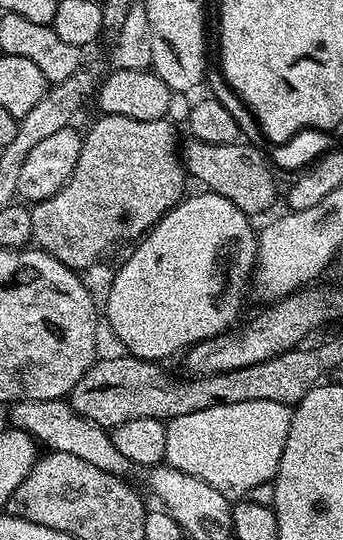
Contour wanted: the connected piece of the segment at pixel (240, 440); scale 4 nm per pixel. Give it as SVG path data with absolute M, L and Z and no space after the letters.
M267 399L216 405L203 411L191 411L191 415L170 417L165 427L167 451L164 464L187 475L195 475L195 479L203 479L203 483L211 483L211 487L225 497L248 498L252 489L268 486L277 476L292 418L290 406L271 403Z

